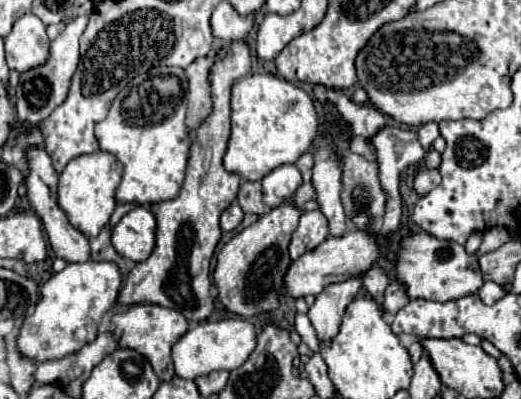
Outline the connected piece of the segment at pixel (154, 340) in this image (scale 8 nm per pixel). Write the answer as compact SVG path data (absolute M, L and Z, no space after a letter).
M135 305L135 307L127 307L121 313L115 311L111 315L109 327L111 331L115 331L115 335L119 335L121 347L131 347L151 361L153 371L161 381L169 381L175 375L171 361L171 347L179 341L179 337L183 337L189 331L189 323L179 311L165 309L159 305Z

